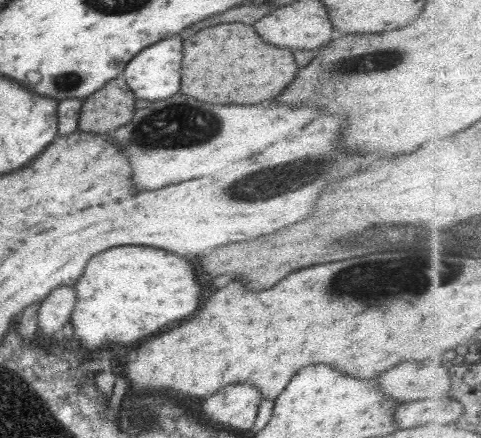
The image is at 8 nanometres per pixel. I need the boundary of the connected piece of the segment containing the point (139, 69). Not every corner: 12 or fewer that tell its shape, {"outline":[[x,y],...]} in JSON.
{"outline":[[179,36],[139,51],[123,70],[136,99],[179,90]]}

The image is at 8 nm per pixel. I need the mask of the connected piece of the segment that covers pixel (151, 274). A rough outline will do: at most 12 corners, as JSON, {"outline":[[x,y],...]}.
{"outline":[[147,246],[95,254],[72,288],[89,352],[193,314],[185,258]]}

